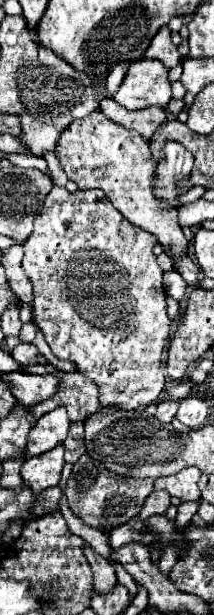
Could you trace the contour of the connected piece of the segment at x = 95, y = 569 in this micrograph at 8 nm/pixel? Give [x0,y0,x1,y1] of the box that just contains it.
[84,544,116,592]

